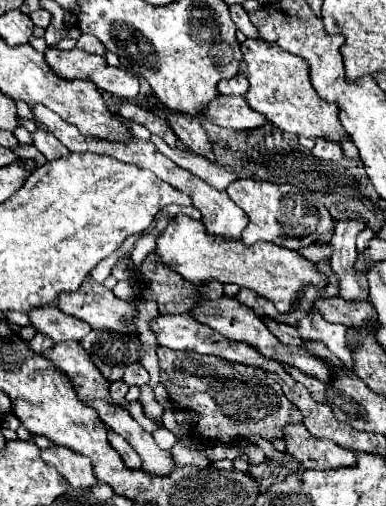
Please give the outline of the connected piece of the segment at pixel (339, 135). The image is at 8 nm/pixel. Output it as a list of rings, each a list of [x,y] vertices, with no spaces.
[[[250,38],[242,42],[242,54],[244,58],[240,62],[240,74],[244,74],[250,82],[246,92],[246,102],[250,108],[262,112],[274,126],[288,134],[306,136],[312,140],[324,138],[338,144],[350,140],[346,130],[340,126],[336,104],[328,104],[316,94],[308,76],[308,62],[284,52],[280,46],[270,46],[264,40]]]

